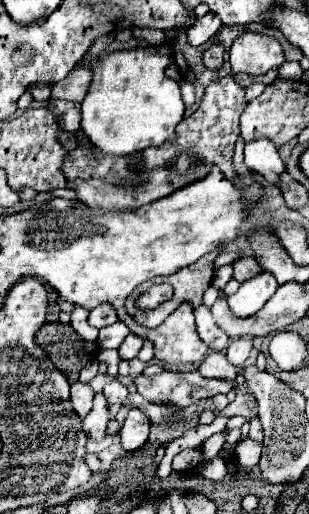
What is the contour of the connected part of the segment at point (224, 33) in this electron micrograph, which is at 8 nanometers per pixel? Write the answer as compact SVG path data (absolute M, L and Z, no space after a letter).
M224 26L224 28L220 28L216 34L214 34L214 38L210 40L210 44L212 42L220 42L220 44L226 44L226 54L225 57L229 57L229 48L228 42L232 42L234 40L234 36L238 36L242 32L242 28L238 28L238 26Z

